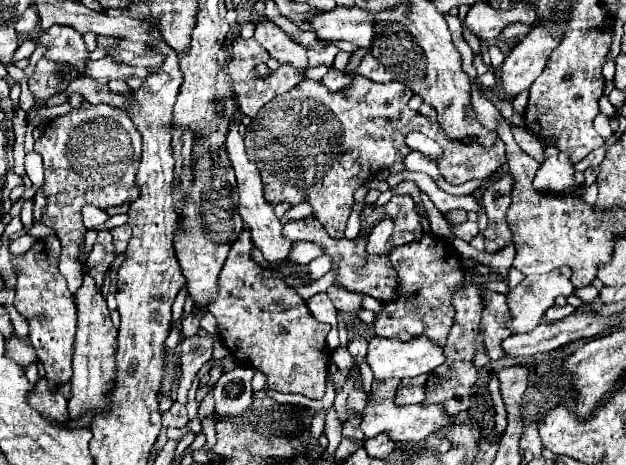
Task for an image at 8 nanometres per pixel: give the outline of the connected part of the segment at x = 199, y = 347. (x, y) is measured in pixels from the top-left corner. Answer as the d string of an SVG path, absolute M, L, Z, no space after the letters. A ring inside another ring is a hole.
M180 334L180 364L182 364L182 382L178 388L178 402L186 404L188 402L188 390L192 386L192 380L196 378L198 370L212 358L215 336L199 337L184 336Z

